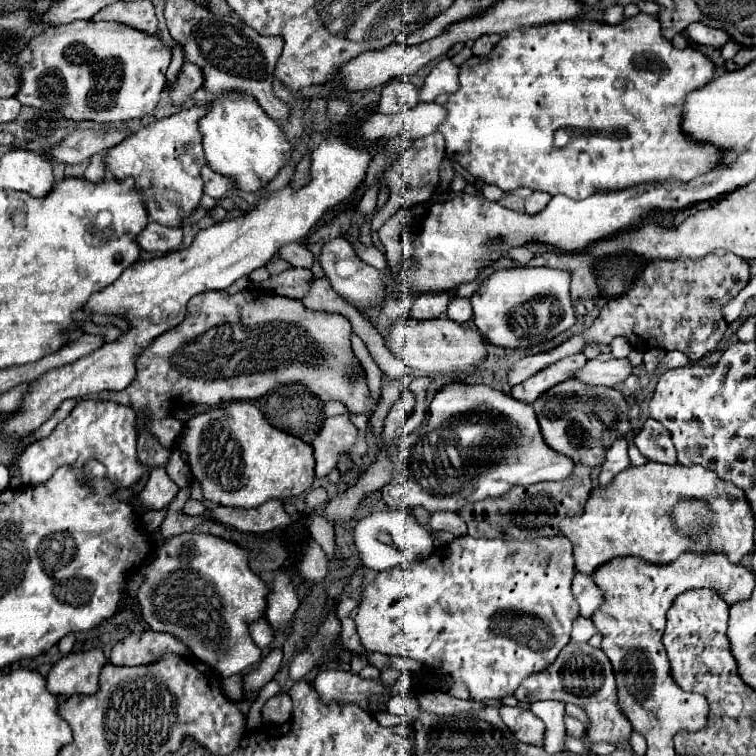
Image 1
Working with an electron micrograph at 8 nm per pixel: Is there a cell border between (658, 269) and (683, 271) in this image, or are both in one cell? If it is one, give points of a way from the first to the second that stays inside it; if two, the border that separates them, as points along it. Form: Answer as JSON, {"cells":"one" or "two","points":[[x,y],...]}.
{"cells":"one","points":[[679,268]]}

